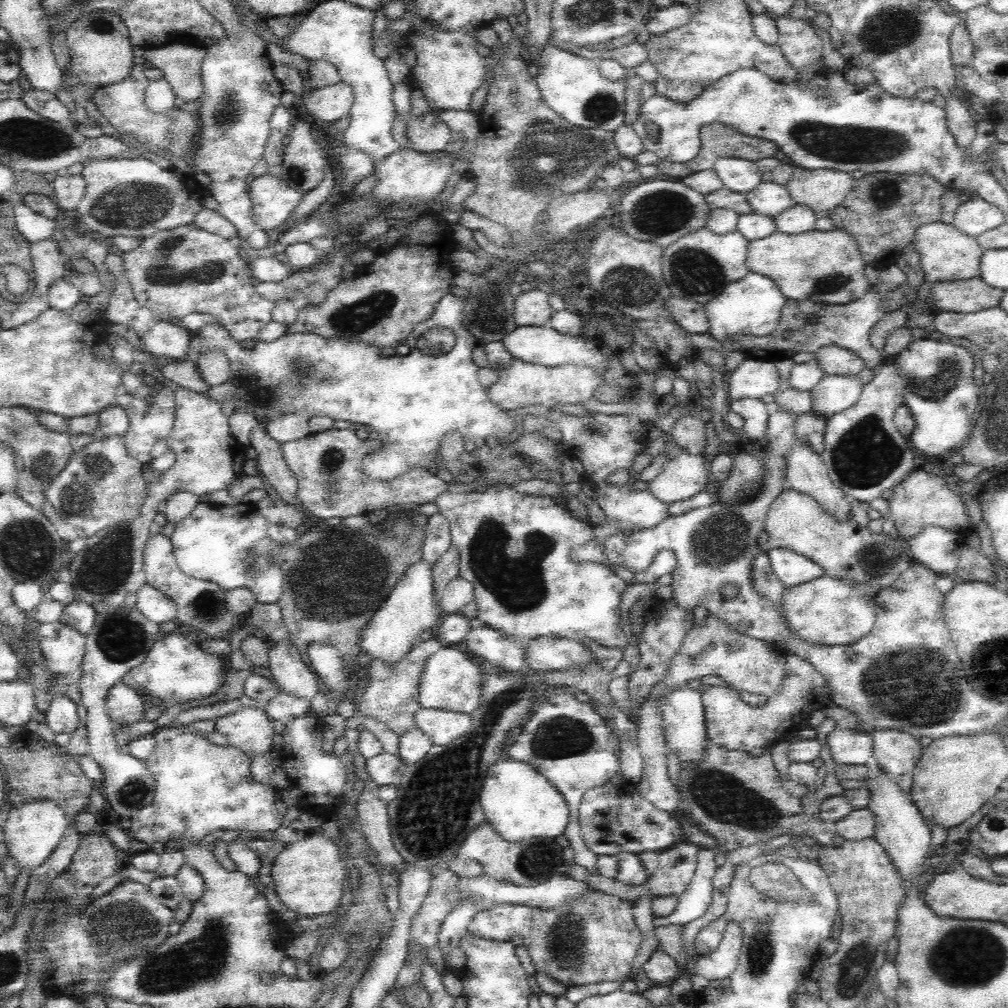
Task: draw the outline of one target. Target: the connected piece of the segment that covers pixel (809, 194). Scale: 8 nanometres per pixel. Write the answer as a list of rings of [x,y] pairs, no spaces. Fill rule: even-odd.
[[[796,166],[793,168],[792,178],[785,187],[794,204],[807,206],[814,212],[822,212],[836,208],[853,189],[854,183],[854,178],[841,170],[806,170]]]

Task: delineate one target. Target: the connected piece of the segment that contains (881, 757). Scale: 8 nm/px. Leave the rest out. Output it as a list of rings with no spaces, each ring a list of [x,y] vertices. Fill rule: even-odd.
[[[873,729],[869,730],[869,733],[874,744],[872,762],[876,767],[886,771],[895,779],[901,774],[913,773],[914,767],[923,753],[922,744],[918,739],[906,731],[894,729]]]

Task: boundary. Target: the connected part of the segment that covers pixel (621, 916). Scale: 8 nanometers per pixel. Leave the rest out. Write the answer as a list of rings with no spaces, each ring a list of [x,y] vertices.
[[[588,888],[579,897],[572,897],[555,907],[531,907],[522,904],[492,906],[472,918],[468,934],[497,942],[510,941],[517,935],[522,936],[523,946],[528,950],[533,963],[530,971],[542,972],[567,988],[592,986],[608,981],[626,981],[643,940],[642,932],[634,922],[632,908],[631,902]]]

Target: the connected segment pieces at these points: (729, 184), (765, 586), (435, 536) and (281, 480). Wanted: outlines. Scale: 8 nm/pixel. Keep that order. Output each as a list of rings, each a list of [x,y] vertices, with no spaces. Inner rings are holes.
[[[718,158],[712,169],[728,190],[740,194],[745,194],[762,182],[762,173],[756,162],[745,158]]]
[[[766,551],[758,552],[754,562],[752,562],[752,583],[756,585],[756,589],[763,596],[778,604],[779,610],[782,610],[782,592],[784,592],[785,586],[776,573],[772,571],[772,565]]]
[[[442,514],[429,518],[425,525],[426,538],[422,546],[422,556],[434,564],[451,545],[451,529],[448,520]]]
[[[261,419],[251,430],[250,446],[256,450],[259,474],[269,490],[283,502],[302,509],[302,503],[296,499],[298,482],[284,459],[282,443],[268,435]]]

